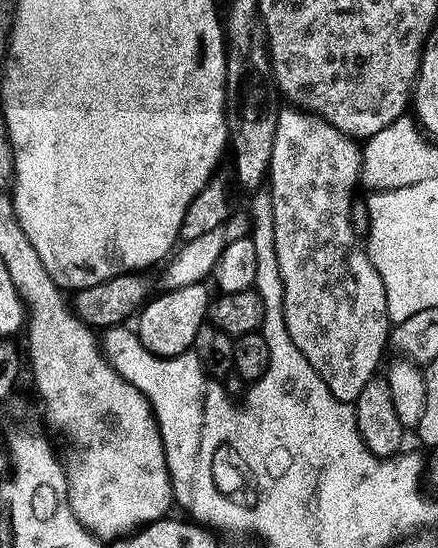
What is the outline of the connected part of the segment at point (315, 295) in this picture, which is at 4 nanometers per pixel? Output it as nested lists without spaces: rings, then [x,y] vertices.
[[[295,107],[281,108],[276,115],[276,134],[274,135],[274,147],[270,155],[270,163],[266,174],[267,184],[272,184],[272,218],[274,219],[274,251],[278,255],[278,271],[282,275],[284,284],[284,314],[286,315],[286,331],[290,331],[290,339],[306,355],[310,367],[318,371],[320,378],[330,387],[330,391],[340,401],[355,403],[362,389],[366,387],[372,377],[377,376],[380,360],[384,357],[384,348],[389,348],[390,322],[386,311],[386,287],[382,287],[382,279],[378,271],[372,266],[368,258],[365,246],[356,242],[356,233],[352,230],[352,192],[358,189],[358,182],[362,177],[362,149],[353,138],[347,137],[342,131],[338,131],[330,123],[326,123],[321,117],[315,117],[312,113],[305,113],[303,109]]]

